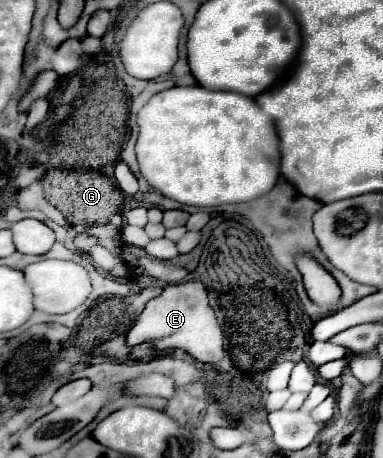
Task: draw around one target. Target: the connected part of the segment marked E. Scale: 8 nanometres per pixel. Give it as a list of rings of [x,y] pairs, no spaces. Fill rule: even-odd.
[[[182,282],[182,284],[168,284],[160,296],[152,298],[144,312],[136,318],[136,324],[126,336],[130,346],[152,342],[158,350],[174,350],[182,348],[190,356],[200,362],[218,364],[224,356],[224,330],[216,318],[214,308],[208,300],[208,290],[202,282]]]

